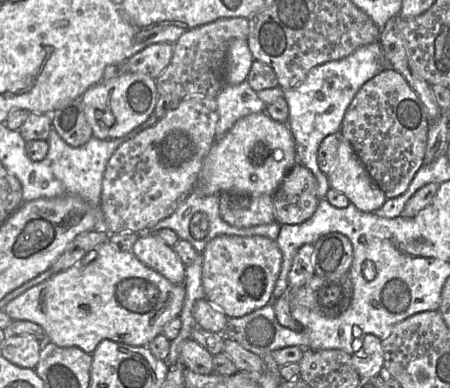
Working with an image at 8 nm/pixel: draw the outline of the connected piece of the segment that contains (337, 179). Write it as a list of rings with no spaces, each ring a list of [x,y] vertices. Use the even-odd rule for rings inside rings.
[[[339,137],[336,163],[328,175],[329,187],[343,193],[357,209],[374,213],[387,200],[371,179],[350,143]]]

